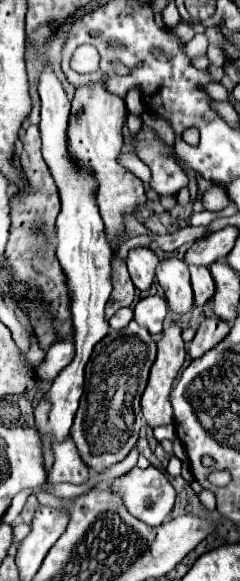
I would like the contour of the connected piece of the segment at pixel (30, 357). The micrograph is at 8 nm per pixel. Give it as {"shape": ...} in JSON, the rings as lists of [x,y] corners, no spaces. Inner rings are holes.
{"shape":[[[33,334],[33,342],[31,342],[31,348],[29,348],[29,352],[25,352],[23,356],[27,358],[27,364],[31,364],[31,368],[37,368],[37,366],[39,366],[39,362],[43,362],[45,350],[41,350],[41,348],[39,348],[35,334]]]}

